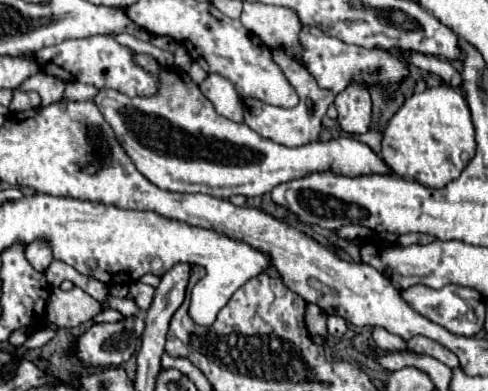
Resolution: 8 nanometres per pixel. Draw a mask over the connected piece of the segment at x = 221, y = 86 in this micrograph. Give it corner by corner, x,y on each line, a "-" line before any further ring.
208,75
200,83
200,91
212,101
216,111
234,123
242,121
242,99
236,95
234,83
222,75

